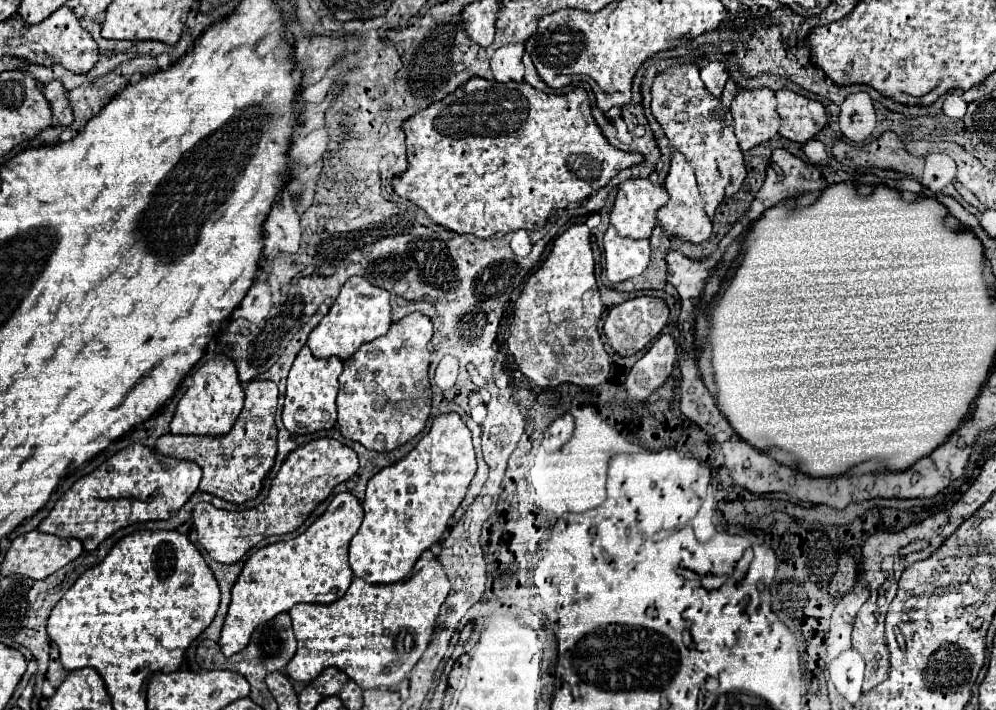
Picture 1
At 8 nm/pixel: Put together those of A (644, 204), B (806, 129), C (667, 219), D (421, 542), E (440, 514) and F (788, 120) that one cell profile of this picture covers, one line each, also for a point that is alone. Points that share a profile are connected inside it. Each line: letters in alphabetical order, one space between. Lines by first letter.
A
B F
C
D E

